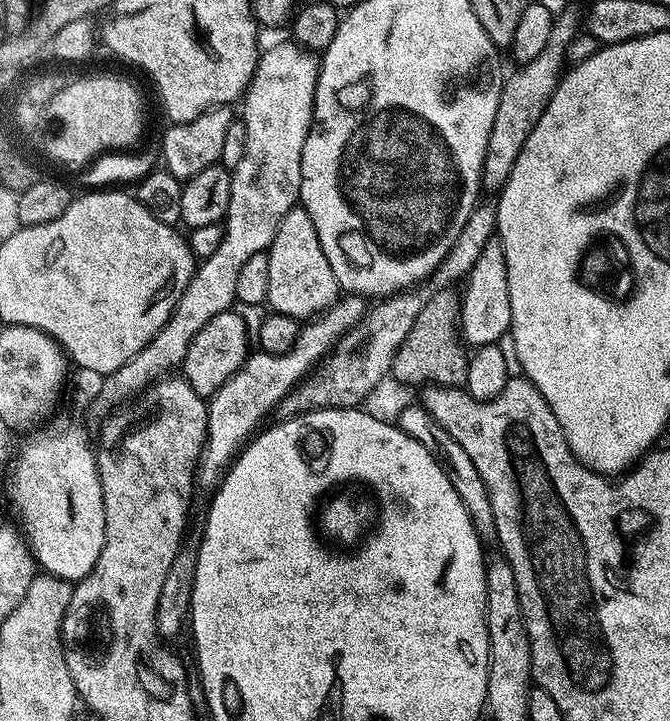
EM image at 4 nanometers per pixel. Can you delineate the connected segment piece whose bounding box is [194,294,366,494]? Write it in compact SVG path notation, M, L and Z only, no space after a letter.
M348 294L337 299L335 304L331 304L319 316L309 319L301 327L298 342L294 342L292 351L286 354L253 351L244 365L210 397L207 401L208 429L194 473L194 488L197 493L215 493L232 463L261 427L260 420L266 419L271 412L275 413L289 393L305 379L303 376L320 359L323 361L347 333L364 320L366 316L364 303L366 303L365 297L357 294Z

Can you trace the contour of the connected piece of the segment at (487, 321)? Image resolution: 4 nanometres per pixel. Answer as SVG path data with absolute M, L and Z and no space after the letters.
M493 238L486 242L482 254L463 281L462 299L460 301L459 334L469 345L494 344L512 327L512 311L510 310L510 286L506 278L506 254L502 250L502 242Z

